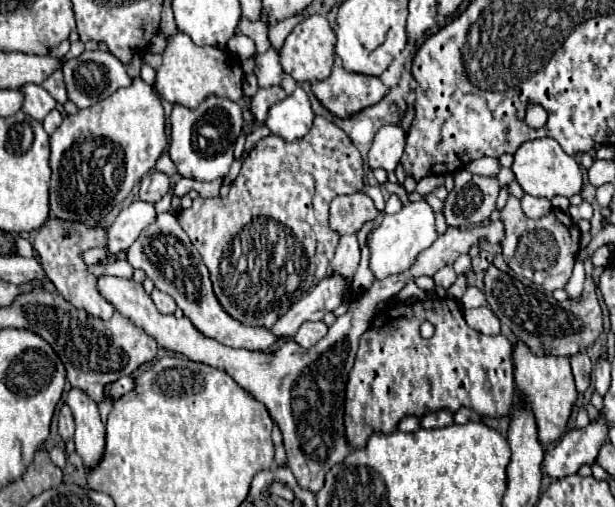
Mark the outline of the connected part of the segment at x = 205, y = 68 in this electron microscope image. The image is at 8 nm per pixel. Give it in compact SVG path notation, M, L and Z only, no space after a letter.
M177 33L163 53L163 63L157 69L155 89L161 95L161 99L173 105L185 105L189 109L195 109L207 95L221 95L239 101L243 97L241 83L243 83L243 69L237 59L233 59L231 69L229 57L225 55L223 49L197 47L189 35Z

